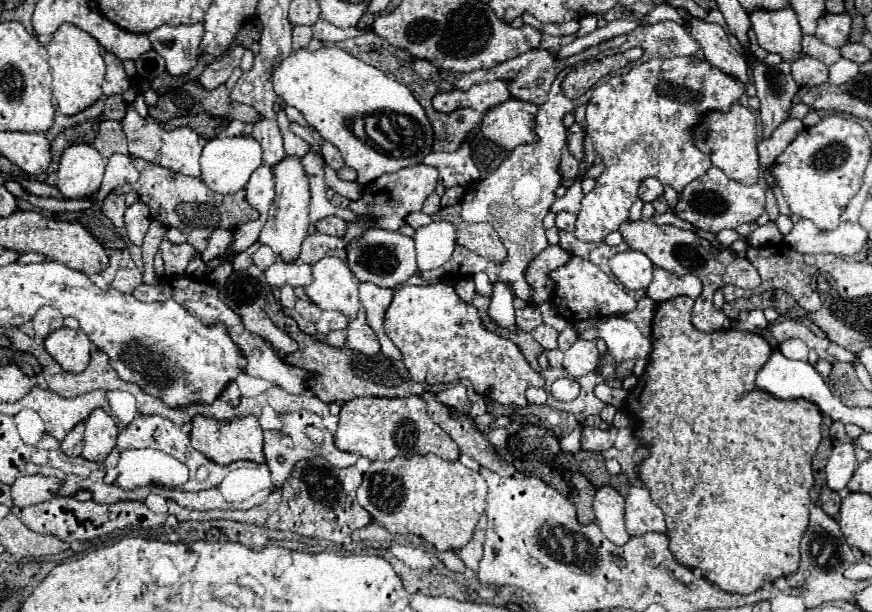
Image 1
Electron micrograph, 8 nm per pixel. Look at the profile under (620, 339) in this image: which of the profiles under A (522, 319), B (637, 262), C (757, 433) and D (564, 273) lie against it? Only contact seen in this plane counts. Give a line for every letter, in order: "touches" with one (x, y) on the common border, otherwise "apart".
A: apart
B: apart
C: touches (651, 348)
D: touches (610, 315)

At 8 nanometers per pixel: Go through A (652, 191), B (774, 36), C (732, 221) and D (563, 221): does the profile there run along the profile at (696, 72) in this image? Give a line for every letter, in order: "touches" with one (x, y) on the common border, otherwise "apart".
A: touches (646, 178)
B: apart
C: touches (695, 179)
D: touches (575, 223)

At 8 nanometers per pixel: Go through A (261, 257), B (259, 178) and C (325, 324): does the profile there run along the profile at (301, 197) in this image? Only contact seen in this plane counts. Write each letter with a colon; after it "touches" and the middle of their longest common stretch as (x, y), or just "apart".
A: touches (272, 250)
B: touches (273, 198)
C: apart

